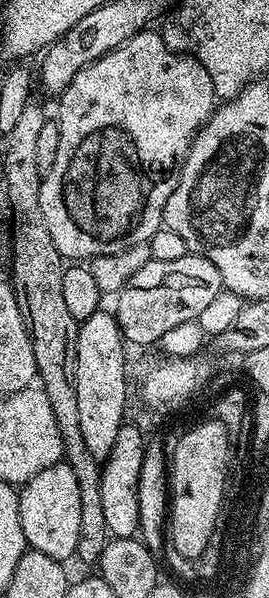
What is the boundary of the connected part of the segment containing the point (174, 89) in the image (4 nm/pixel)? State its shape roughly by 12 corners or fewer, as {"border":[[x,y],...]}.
{"border":[[136,32],[59,93],[46,230],[68,262],[148,244],[210,74]]}

